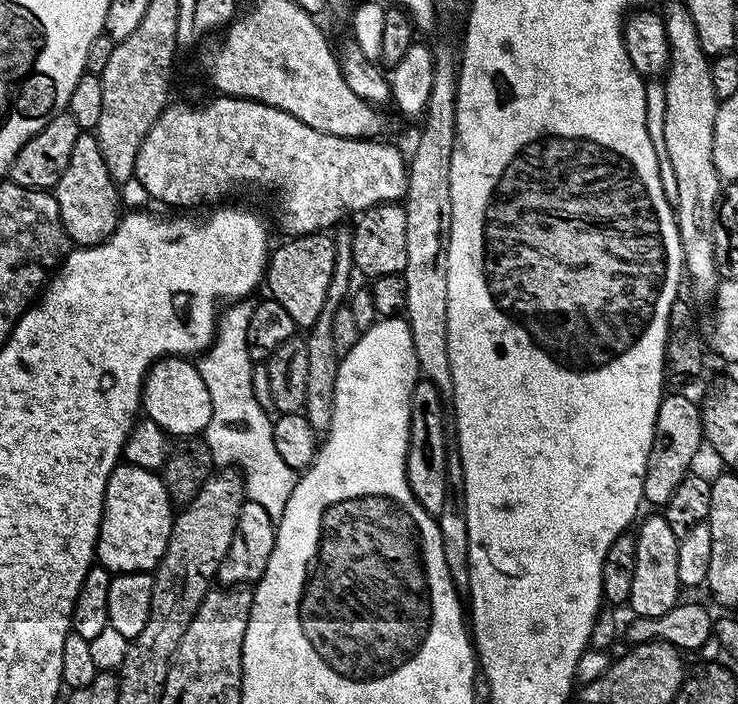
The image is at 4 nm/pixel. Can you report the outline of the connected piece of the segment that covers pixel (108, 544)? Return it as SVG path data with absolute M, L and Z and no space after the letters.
M117 464L106 482L95 559L113 574L151 573L164 557L173 519L174 505L168 498L163 479L156 472L142 470L133 464Z

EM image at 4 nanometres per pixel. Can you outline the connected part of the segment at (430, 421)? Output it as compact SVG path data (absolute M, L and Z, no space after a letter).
M426 379L416 382L411 392L410 404L410 438L407 448L407 482L416 501L432 515L439 515L445 502L446 482L446 428L442 412L442 394L433 383Z

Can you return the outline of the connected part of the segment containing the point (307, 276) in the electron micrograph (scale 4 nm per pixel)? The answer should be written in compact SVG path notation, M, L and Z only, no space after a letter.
M327 231L311 232L305 236L285 239L271 249L266 269L267 295L276 300L294 318L297 329L307 330L318 322L322 306L326 302L326 290L330 290L330 278L334 274L336 240Z

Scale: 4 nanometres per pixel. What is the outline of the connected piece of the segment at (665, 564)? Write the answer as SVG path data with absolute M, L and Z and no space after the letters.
M662 514L648 516L639 521L640 529L635 529L638 546L637 565L634 566L634 583L630 586L627 607L631 615L658 619L682 600L682 585L678 578L678 546L680 540L670 530L670 522Z

